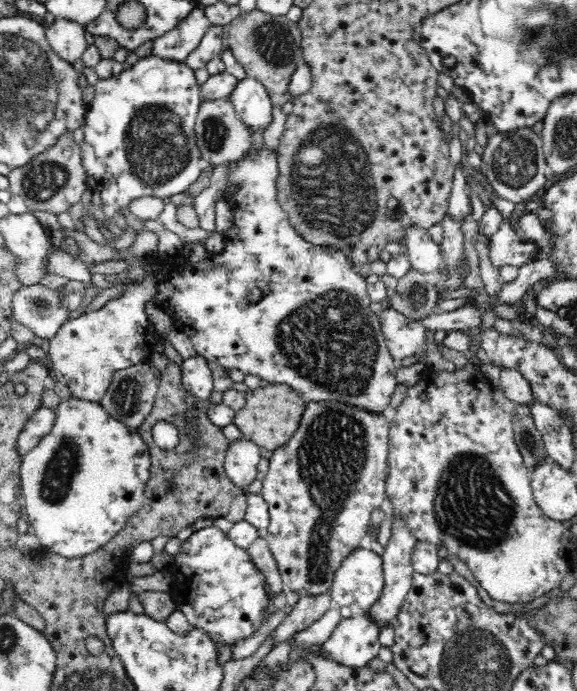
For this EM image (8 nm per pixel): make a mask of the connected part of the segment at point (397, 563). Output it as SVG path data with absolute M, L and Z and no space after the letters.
M394 521L391 529L391 537L385 546L385 551L381 555L383 558L383 575L385 578L385 585L381 592L380 598L374 606L371 606L367 612L380 627L383 624L396 623L396 614L404 602L404 598L411 589L414 576L414 567L412 566L412 552L416 546L416 537L404 527L402 521Z

